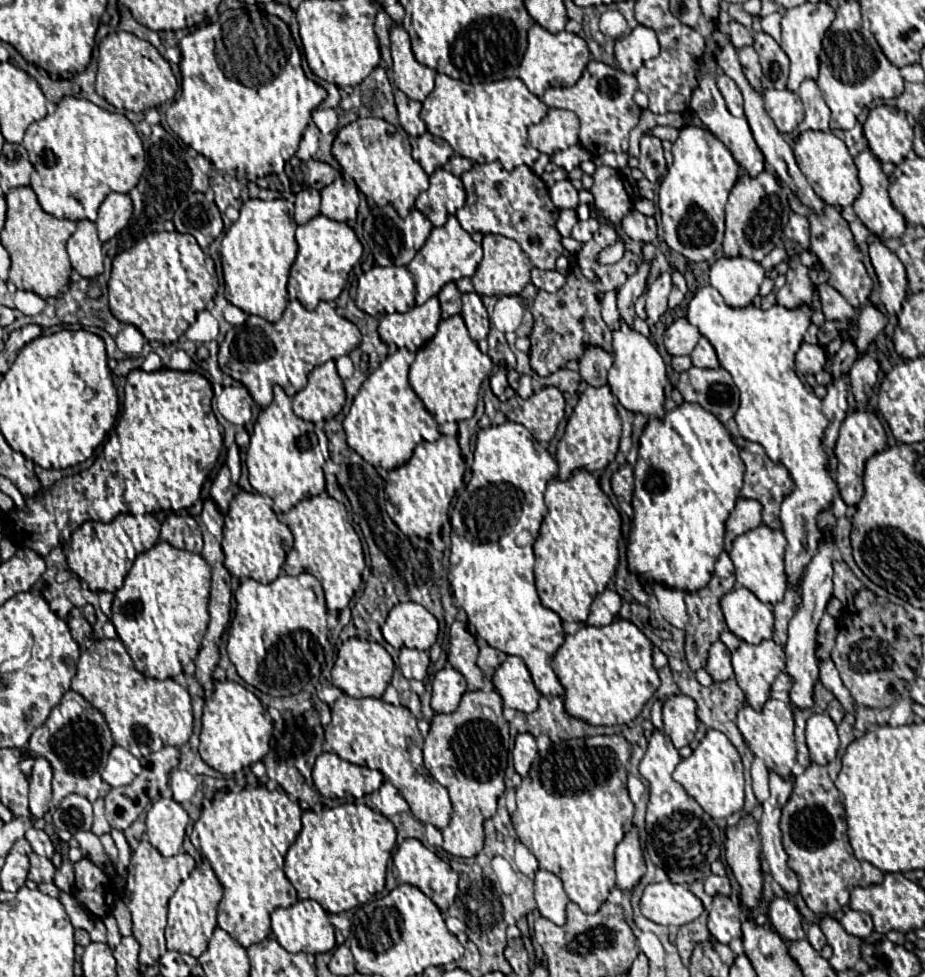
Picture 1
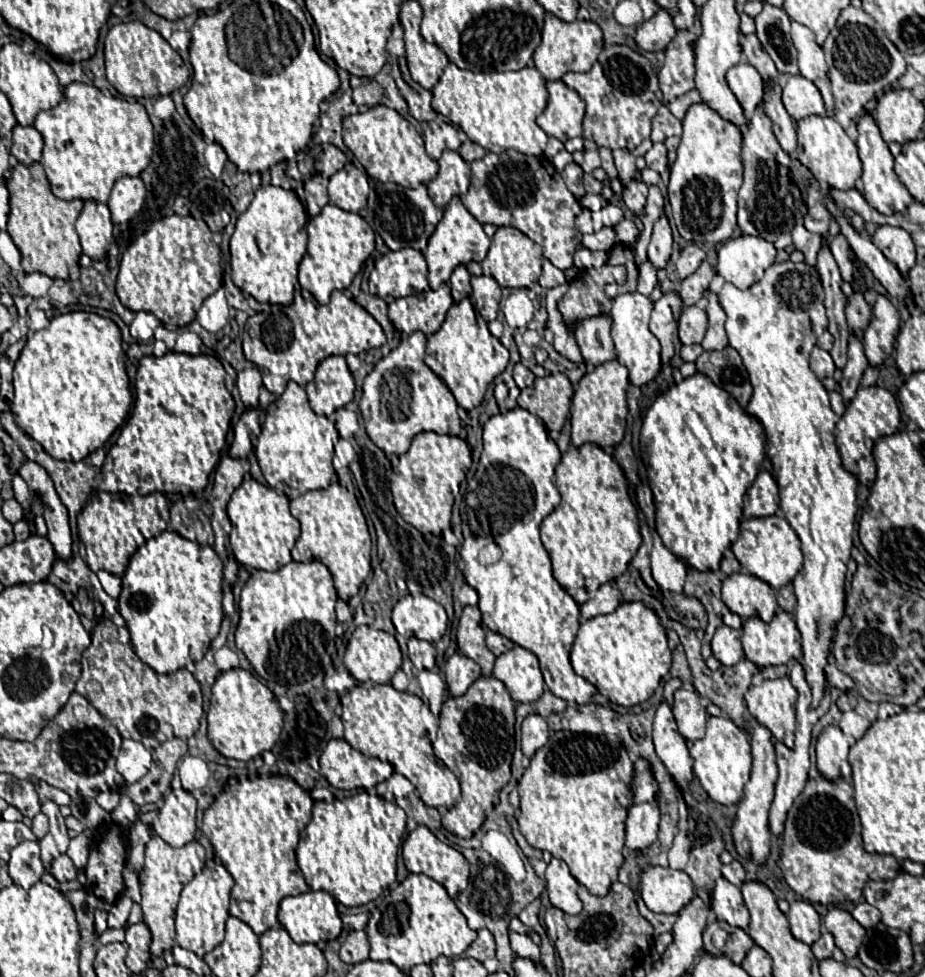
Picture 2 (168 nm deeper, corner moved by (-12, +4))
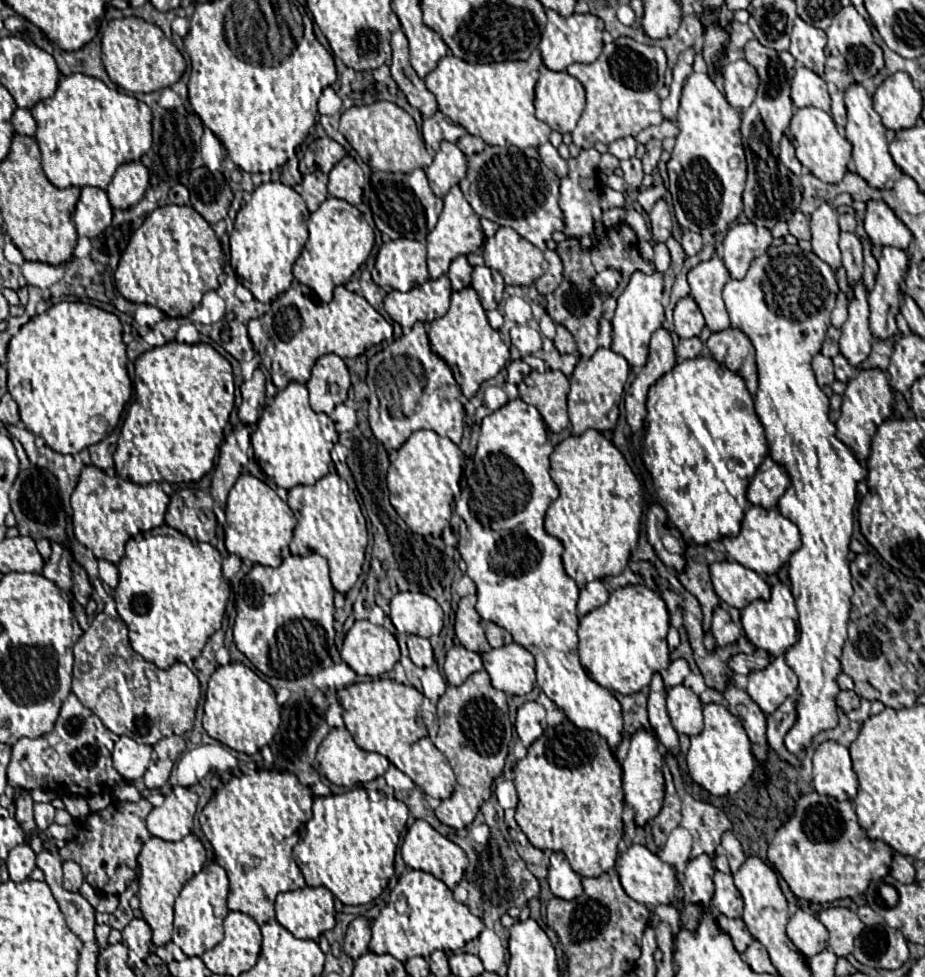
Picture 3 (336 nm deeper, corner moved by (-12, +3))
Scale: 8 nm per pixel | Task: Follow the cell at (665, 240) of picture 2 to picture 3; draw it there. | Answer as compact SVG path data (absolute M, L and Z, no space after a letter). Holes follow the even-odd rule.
M658 200L650 212L650 224L652 224L652 240L650 244L666 242L672 236L672 220L670 210L664 200Z

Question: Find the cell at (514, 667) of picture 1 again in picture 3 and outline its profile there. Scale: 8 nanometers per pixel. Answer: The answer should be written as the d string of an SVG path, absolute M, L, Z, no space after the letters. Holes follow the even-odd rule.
M512 642L508 646L482 654L484 668L492 678L492 686L508 696L526 696L536 686L534 656Z

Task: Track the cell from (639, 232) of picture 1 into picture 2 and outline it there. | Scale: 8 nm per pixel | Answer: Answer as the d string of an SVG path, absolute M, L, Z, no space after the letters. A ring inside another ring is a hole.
M632 179L632 181L628 181L626 183L626 187L624 187L624 203L626 203L626 207L632 211L632 213L636 213L636 215L640 215L640 211L642 211L642 207L644 207L644 203L646 203L646 195L648 195L648 187L642 183L642 181L638 181L638 179Z

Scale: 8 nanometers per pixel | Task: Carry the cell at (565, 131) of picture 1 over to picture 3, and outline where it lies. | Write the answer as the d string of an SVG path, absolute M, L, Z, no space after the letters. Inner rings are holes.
M540 66L534 106L538 120L560 134L568 134L576 128L584 110L584 88L570 74Z

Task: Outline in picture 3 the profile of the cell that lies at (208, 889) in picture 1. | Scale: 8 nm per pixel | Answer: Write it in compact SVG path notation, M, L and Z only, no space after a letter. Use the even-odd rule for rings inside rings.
M215 861L212 864L206 864L200 874L190 878L180 896L176 898L174 904L174 934L172 942L180 946L180 950L186 956L202 956L206 950L214 948L218 942L224 938L224 918L229 909L226 906L228 898L228 878L222 866L218 866Z

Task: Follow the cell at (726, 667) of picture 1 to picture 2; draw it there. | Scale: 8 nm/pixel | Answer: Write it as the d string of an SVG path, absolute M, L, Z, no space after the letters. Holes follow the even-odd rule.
M720 625L712 639L712 653L722 665L734 665L736 661L740 661L744 657L740 631Z

